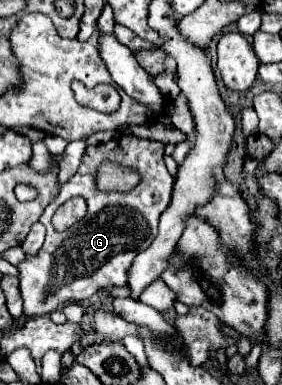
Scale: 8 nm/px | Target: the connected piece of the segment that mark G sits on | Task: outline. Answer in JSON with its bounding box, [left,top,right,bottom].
[18,137,174,317]

